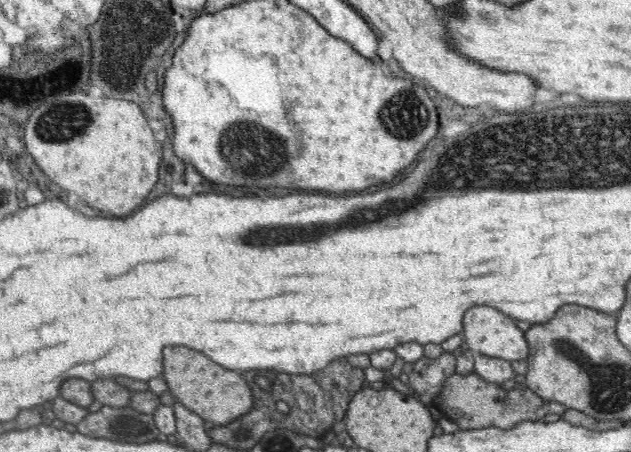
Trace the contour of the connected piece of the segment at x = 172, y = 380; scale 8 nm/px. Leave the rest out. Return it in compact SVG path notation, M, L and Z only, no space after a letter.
M168 348L164 350L164 372L172 396L176 402L190 408L196 416L200 416L206 422L216 422L218 426L236 424L248 414L254 414L254 396L250 390L250 384L244 380L242 374L236 374L232 370L224 370L218 364L214 364L210 358L206 358L200 352L188 350L188 348Z

